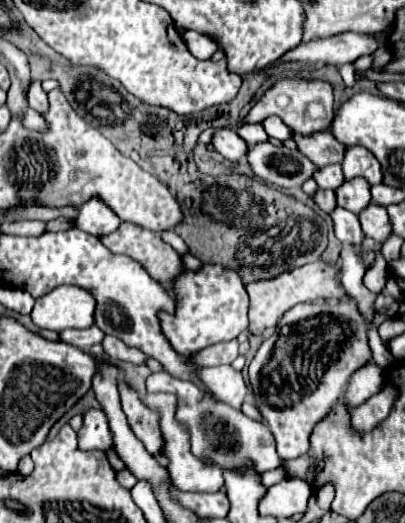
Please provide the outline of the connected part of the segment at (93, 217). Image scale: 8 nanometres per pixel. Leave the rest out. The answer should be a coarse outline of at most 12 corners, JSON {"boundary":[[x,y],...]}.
{"boundary":[[99,199],[87,201],[77,215],[77,227],[103,237],[121,219]]}

